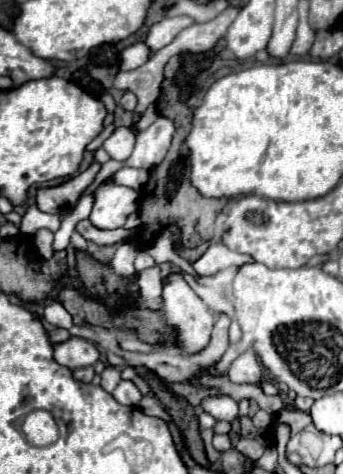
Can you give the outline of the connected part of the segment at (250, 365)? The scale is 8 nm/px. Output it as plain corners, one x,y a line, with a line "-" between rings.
253,349
239,355
229,367
231,383
257,383
261,379
261,373
263,373
263,367

